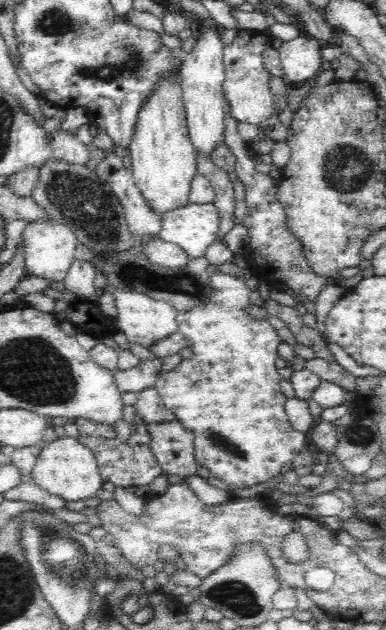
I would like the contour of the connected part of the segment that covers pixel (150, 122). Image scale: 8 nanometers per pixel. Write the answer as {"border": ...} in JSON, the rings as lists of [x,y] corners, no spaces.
{"border":[[[169,48],[169,62],[142,98],[134,124],[132,141],[128,146],[131,156],[132,177],[141,194],[161,213],[177,205],[185,205],[190,184],[196,171],[196,150],[191,142],[187,124],[185,101],[181,87],[180,65],[185,52],[182,48]]]}

